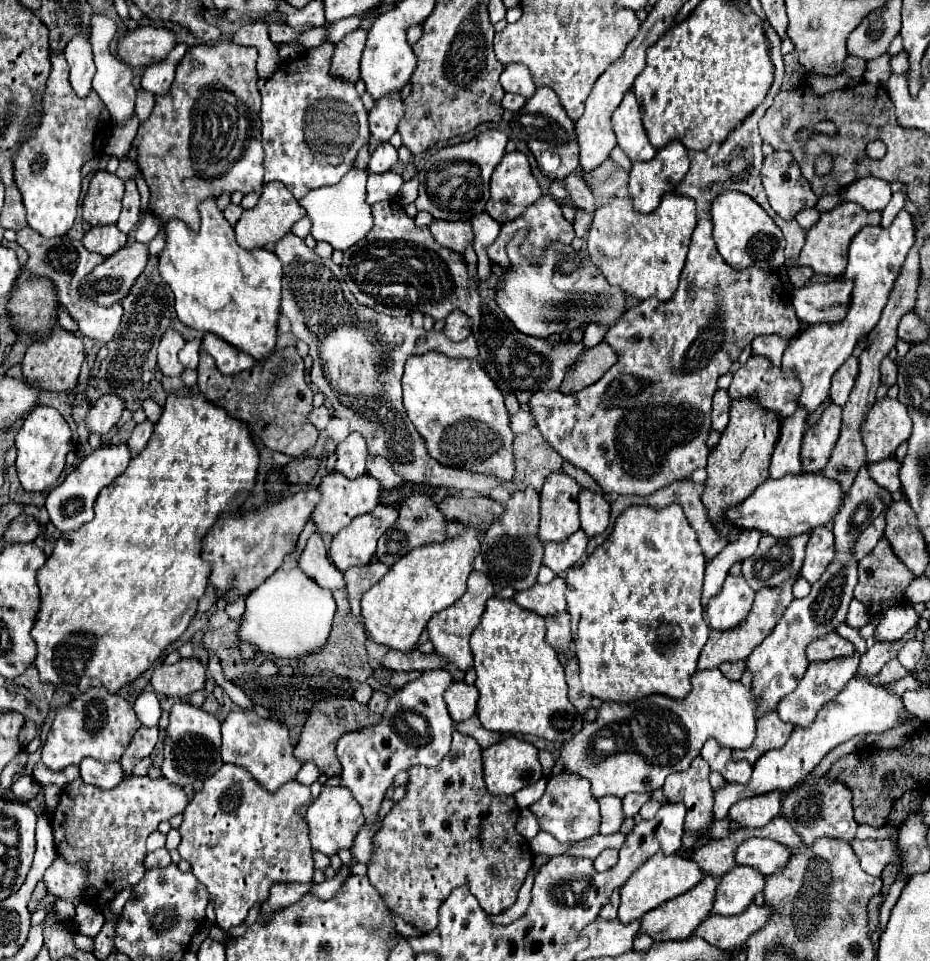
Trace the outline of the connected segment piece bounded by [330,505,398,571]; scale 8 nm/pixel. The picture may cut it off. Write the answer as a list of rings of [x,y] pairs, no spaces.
[[[378,505],[372,513],[354,519],[342,529],[330,545],[330,557],[340,571],[348,567],[362,567],[370,563],[376,541],[396,523],[398,509],[392,505]]]

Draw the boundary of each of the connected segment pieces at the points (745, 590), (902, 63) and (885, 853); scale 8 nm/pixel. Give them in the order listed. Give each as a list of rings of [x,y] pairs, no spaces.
[[[728,575],[720,593],[708,603],[708,623],[712,629],[732,629],[748,615],[754,601],[754,591],[744,577]]]
[[[900,51],[896,57],[892,57],[890,65],[892,65],[892,73],[904,73],[904,71],[908,71],[908,53]]]
[[[854,839],[850,845],[852,845],[854,853],[858,855],[862,869],[870,875],[876,875],[876,877],[880,877],[882,869],[888,863],[902,857],[898,843],[892,843],[890,839],[884,839],[884,841],[872,841],[872,839],[858,841],[858,839]]]

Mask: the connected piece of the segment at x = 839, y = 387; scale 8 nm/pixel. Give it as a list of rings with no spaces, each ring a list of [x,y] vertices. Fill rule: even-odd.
[[[850,357],[832,377],[832,387],[830,387],[830,399],[832,403],[844,407],[848,401],[848,395],[856,383],[858,377],[858,359]]]

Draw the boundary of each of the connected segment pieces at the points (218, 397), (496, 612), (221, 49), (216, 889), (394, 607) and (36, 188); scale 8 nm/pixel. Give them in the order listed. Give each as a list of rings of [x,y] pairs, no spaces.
[[[296,347],[276,349],[272,357],[252,369],[252,375],[248,375],[248,379],[250,377],[252,381],[248,381],[248,385],[234,385],[232,379],[216,369],[214,359],[200,351],[198,389],[206,395],[208,401],[224,407],[232,417],[246,421],[270,451],[300,457],[308,449],[312,449],[320,433],[308,421],[308,415],[312,411],[312,389],[304,381],[304,359],[296,351]]]
[[[492,597],[486,603],[480,625],[470,639],[480,693],[476,713],[490,731],[532,733],[546,741],[564,743],[582,729],[582,715],[568,699],[564,667],[550,645],[546,645],[546,623],[540,615],[522,609],[512,599]]]
[[[218,41],[192,47],[176,69],[172,89],[166,97],[156,97],[152,115],[140,125],[134,139],[138,149],[138,165],[150,187],[150,209],[160,219],[180,219],[190,229],[198,227],[198,205],[206,197],[220,193],[260,193],[264,177],[262,151],[262,121],[260,93],[256,89],[256,59],[254,47],[242,47],[234,41]]]
[[[224,763],[210,779],[204,781],[204,789],[194,795],[184,811],[184,821],[180,825],[182,841],[178,845],[178,853],[192,865],[192,873],[200,883],[206,885],[212,901],[216,923],[220,929],[228,931],[244,923],[248,911],[264,903],[270,887],[274,883],[312,883],[314,863],[312,863],[312,847],[308,841],[308,825],[302,815],[298,815],[298,807],[308,805],[312,799],[310,787],[298,781],[286,783],[276,793],[262,789],[262,785],[250,777],[250,773],[242,767]]]
[[[466,527],[458,537],[446,539],[442,543],[422,545],[396,561],[390,571],[362,597],[366,633],[376,643],[382,643],[390,649],[414,649],[428,619],[464,595],[466,579],[472,571],[472,561],[480,553],[482,537],[484,533],[480,529]]]
[[[62,51],[52,53],[50,59],[52,59],[52,71],[46,81],[44,97],[40,101],[40,105],[42,105],[40,123],[32,129],[30,137],[18,145],[16,155],[12,159],[14,181],[16,181],[16,187],[22,195],[22,201],[24,201],[26,213],[28,213],[28,225],[34,231],[38,231],[42,237],[58,237],[58,235],[68,233],[68,229],[72,227],[72,223],[76,219],[76,207],[78,207],[78,197],[80,197],[80,187],[82,187],[82,167],[90,159],[104,155],[106,141],[112,133],[112,121],[110,121],[108,109],[102,103],[102,99],[98,97],[98,93],[90,91],[84,99],[80,99],[70,85],[70,79],[68,79],[70,67],[68,67],[64,53]]]

